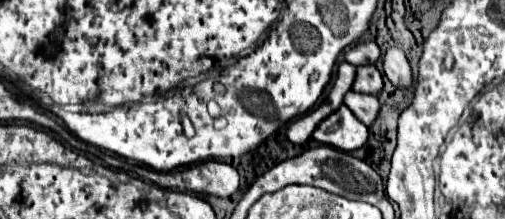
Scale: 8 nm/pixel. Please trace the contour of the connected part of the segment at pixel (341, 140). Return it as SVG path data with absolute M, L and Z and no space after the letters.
M342 104L336 112L318 124L318 128L312 132L312 140L350 152L364 146L368 140L368 128L358 122L358 118L354 118L348 106Z

